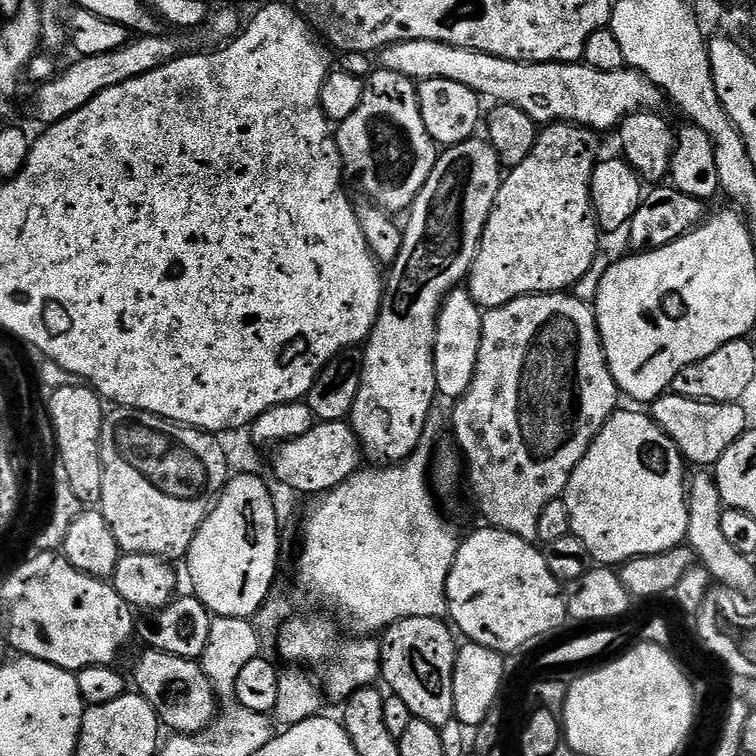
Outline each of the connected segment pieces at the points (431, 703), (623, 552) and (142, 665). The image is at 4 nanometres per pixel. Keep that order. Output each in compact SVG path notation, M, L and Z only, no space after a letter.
M438 616L406 618L383 629L380 640L380 675L383 683L388 683L387 691L402 698L415 719L430 722L430 726L438 729L449 724L456 714L454 666L458 643L453 629L444 623Z
M617 410L612 417L602 426L602 430L594 438L594 442L586 450L582 462L574 470L570 482L564 491L563 500L566 502L566 510L570 510L570 526L572 535L577 536L586 546L586 550L592 555L593 561L600 566L619 566L625 564L627 560L633 560L639 556L649 556L650 554L662 554L671 548L679 548L688 539L688 501L686 499L686 461L684 456L674 446L674 442L654 421L651 415L640 412L623 412Z
M148 648L136 660L135 691L154 706L161 725L176 734L204 731L218 716L218 697L203 668L194 660L178 658L162 650Z

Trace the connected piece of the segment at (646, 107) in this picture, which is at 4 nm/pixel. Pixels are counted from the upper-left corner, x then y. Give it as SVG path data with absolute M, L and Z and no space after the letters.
M403 40L397 44L385 44L378 53L380 68L394 70L394 74L402 74L413 82L430 78L446 78L446 82L459 82L461 86L470 86L485 101L496 104L518 106L522 114L530 114L537 125L576 124L579 128L590 128L597 134L619 129L624 119L636 112L650 112L659 109L662 93L654 82L641 72L627 66L603 72L594 70L583 62L575 64L527 64L525 60L498 58L494 54L486 54L478 50L470 50L462 46L450 46L446 42L430 42L429 40Z

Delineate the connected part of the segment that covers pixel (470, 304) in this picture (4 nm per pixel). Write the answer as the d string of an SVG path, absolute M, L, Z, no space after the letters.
M453 290L444 300L440 313L436 315L436 337L434 338L434 378L436 391L441 397L449 396L452 402L465 396L470 390L474 370L478 362L478 350L482 346L482 309L466 290Z

